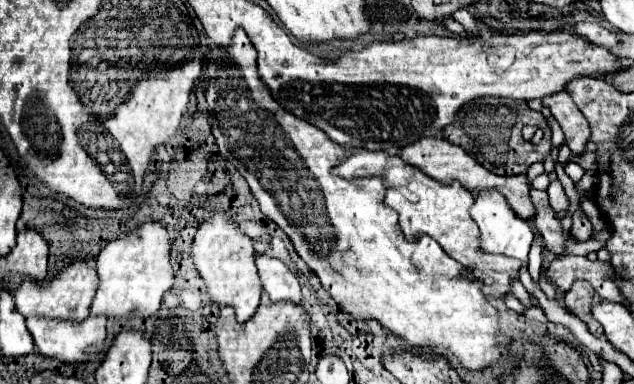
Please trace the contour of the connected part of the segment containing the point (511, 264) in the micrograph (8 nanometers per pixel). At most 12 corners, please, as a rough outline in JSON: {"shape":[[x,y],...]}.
{"shape":[[352,150],[334,174],[376,174],[404,238],[432,236],[490,296],[520,262],[480,250],[474,196],[400,156]]}

